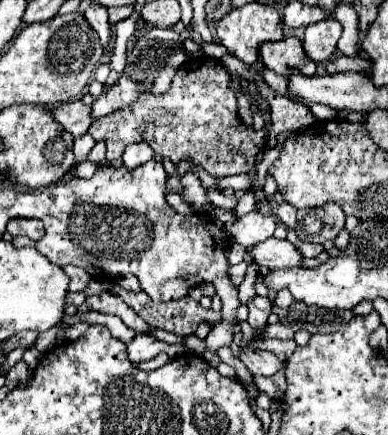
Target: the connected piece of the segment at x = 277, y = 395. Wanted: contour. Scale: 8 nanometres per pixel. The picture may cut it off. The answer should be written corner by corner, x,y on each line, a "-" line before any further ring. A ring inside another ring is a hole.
285,367
269,378
264,376
253,377
260,392
267,394
273,400
282,400
287,388

